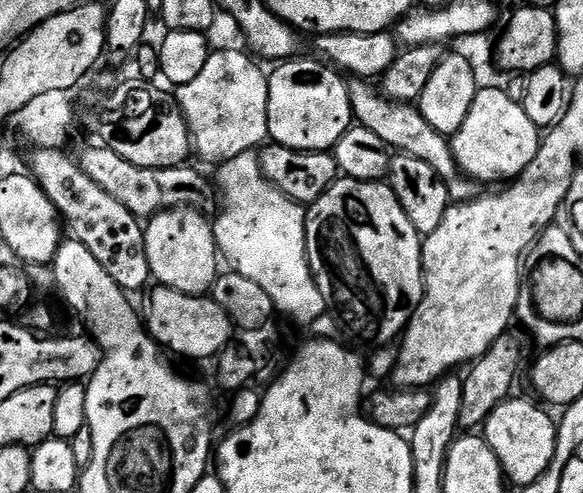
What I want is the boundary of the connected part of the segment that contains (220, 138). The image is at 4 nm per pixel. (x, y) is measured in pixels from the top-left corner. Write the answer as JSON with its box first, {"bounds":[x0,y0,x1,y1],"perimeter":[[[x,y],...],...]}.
{"bounds":[174,50,269,166],"perimeter":[[[238,50],[213,51],[208,57],[206,66],[202,66],[202,71],[192,81],[179,85],[175,89],[174,99],[181,114],[188,122],[195,155],[197,157],[200,155],[202,159],[209,160],[213,166],[222,165],[230,159],[238,158],[239,155],[259,149],[269,139],[268,76],[255,62],[257,63],[244,50],[241,52]]]}

